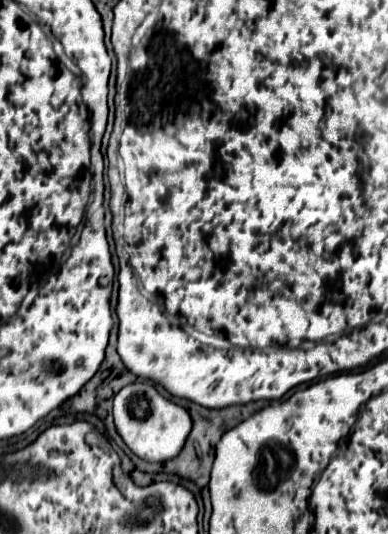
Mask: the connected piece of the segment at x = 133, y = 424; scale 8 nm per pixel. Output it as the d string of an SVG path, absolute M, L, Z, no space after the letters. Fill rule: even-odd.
M131 383L123 387L113 399L113 419L115 429L125 441L125 445L141 459L149 463L163 463L173 459L185 445L185 439L191 431L189 413L167 401L159 391L149 383Z

